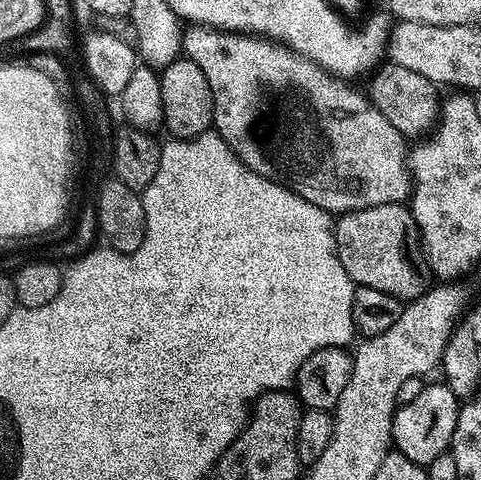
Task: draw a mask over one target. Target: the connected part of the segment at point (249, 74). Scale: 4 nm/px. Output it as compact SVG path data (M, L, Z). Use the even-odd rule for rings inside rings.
M194 25L182 36L182 49L185 58L196 61L200 65L204 78L208 81L208 89L212 89L212 105L214 106L213 130L222 140L256 173L268 177L274 183L283 183L288 189L295 191L304 201L312 201L320 209L331 213L345 213L356 210L368 210L369 207L388 205L389 203L405 204L412 194L412 176L408 162L407 140L393 126L384 113L374 108L365 94L350 91L351 84L337 77L331 77L329 72L316 65L311 59L296 54L290 47L253 35L243 35L233 31L217 31L214 27Z

